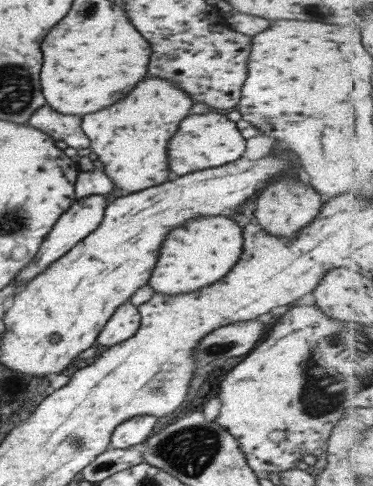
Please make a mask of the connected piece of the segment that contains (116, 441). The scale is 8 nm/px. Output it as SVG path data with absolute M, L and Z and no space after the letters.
M135 415L119 423L110 435L109 445L115 449L127 449L141 443L151 435L157 418L153 415Z

